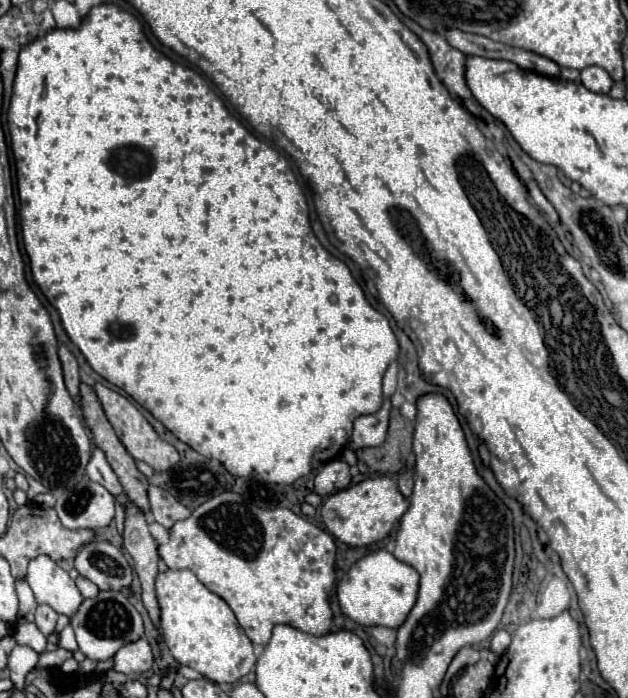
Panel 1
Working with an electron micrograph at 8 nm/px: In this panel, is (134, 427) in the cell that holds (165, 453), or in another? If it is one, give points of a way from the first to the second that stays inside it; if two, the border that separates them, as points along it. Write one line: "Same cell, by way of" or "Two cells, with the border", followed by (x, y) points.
Same cell, by way of (143, 448)

